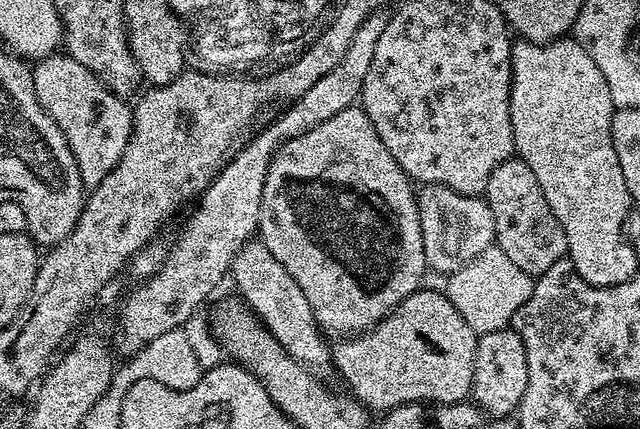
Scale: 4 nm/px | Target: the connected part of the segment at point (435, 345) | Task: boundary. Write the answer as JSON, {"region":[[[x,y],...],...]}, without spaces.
{"region":[[[427,288],[406,297],[375,328],[334,342],[334,368],[347,380],[351,396],[368,410],[386,411],[416,403],[452,405],[471,397],[477,335],[461,319],[446,292]]]}

